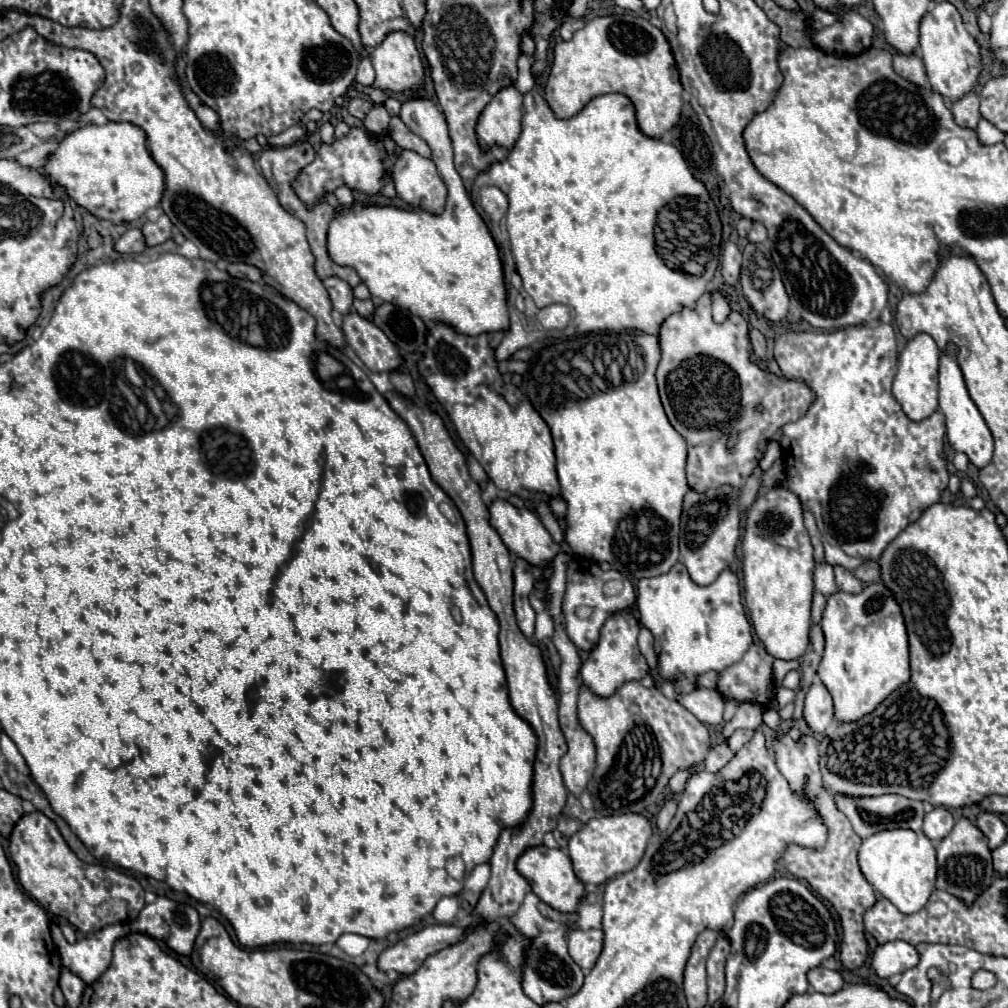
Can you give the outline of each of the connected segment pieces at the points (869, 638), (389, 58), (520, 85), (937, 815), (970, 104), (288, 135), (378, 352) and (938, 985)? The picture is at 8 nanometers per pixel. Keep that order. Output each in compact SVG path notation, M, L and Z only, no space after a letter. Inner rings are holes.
M866 585L858 595L836 591L828 597L820 625L826 637L826 651L818 667L818 677L834 699L834 717L838 723L852 723L866 717L894 689L910 681L904 619L884 585Z
M392 31L370 53L376 71L374 87L392 93L412 93L422 85L424 65L412 37L404 31Z
M520 53L518 57L518 79L514 81L514 87L520 89L520 93L528 93L534 87L534 77L530 73L530 57L526 53Z
M934 807L930 813L924 815L922 831L932 841L944 839L952 831L952 827L954 827L954 817L946 807Z
M968 93L960 101L952 103L950 109L952 109L952 115L954 115L956 123L960 127L966 127L966 129L976 129L978 121L982 119L982 115L980 115L980 97L976 93Z
M300 124L291 128L288 128L286 131L268 138L269 146L289 146L292 145L300 139L302 139L306 134L306 126L304 124ZM302 127L302 129L301 129Z
M356 311L344 315L342 333L346 343L370 371L392 371L402 365L396 345L392 345L392 341L388 341L388 337L370 319Z
M932 969L932 971L928 971L928 979L930 979L930 983L932 983L932 991L930 991L930 995L932 995L932 1005L938 1001L938 997L948 989L948 979L946 979L946 975L942 973L942 971L938 971L938 969Z

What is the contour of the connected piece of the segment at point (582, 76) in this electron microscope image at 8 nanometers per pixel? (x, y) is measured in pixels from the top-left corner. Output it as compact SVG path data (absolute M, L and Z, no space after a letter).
M630 13L596 17L588 21L586 27L574 31L574 37L570 41L560 41L554 47L554 61L544 89L544 97L558 119L568 119L576 115L590 99L606 93L622 93L634 103L638 127L646 137L660 139L678 123L682 109L682 85L676 61L664 33L658 27L650 25L646 19Z

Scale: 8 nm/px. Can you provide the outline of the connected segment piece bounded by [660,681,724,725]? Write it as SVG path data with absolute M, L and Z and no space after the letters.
M664 683L660 691L668 697L684 705L698 721L704 725L720 725L724 711L724 697L716 693L716 689L694 689L692 693L678 693L672 683Z

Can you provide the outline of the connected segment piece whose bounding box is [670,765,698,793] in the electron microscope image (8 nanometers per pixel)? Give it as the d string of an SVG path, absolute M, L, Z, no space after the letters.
M692 765L692 767L688 767L688 769L682 769L682 771L678 771L672 779L670 779L670 793L678 793L684 785L686 785L686 781L688 781L688 777L694 773L698 769L698 765Z

